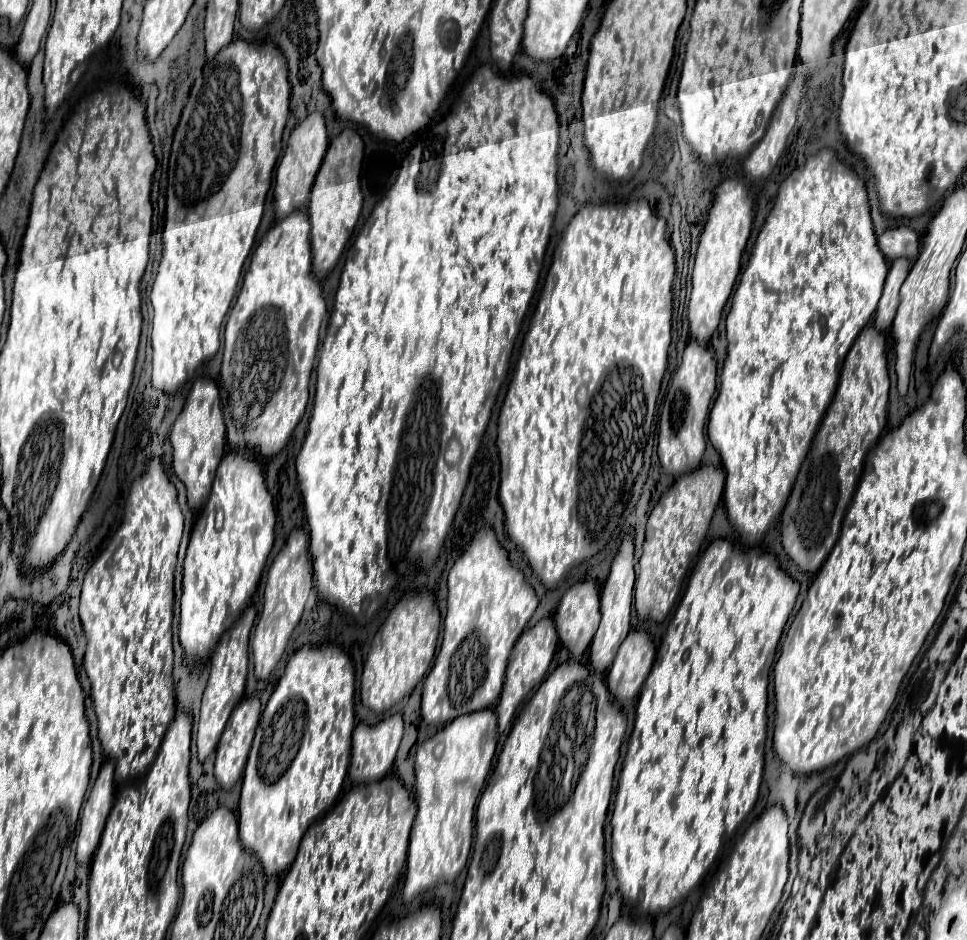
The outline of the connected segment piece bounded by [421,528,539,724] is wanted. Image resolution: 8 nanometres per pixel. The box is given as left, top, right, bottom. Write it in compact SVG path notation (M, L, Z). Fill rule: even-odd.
M481 528L473 536L467 550L455 560L447 578L447 586L449 586L449 596L447 596L445 636L443 636L441 650L435 658L435 664L423 684L421 716L427 724L447 724L455 716L463 714L459 708L451 704L447 694L447 684L449 684L449 672L451 672L451 656L455 654L457 646L467 638L467 634L473 630L484 630L485 647L489 650L485 654L487 676L477 696L469 700L469 712L489 708L491 704L497 702L503 688L509 652L539 604L535 590L525 582L523 572L511 566L507 552L499 546L495 532L491 528Z

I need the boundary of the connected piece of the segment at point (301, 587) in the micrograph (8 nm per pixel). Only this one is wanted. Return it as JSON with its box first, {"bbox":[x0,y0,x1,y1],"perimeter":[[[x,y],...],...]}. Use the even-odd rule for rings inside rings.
{"bbox":[253,528,313,680],"perimeter":[[[297,528],[289,534],[287,544],[281,548],[281,552],[275,556],[269,576],[267,576],[267,586],[265,586],[265,604],[261,612],[261,620],[257,622],[255,636],[253,636],[253,664],[255,664],[255,676],[257,680],[269,678],[277,662],[281,660],[287,642],[295,630],[295,626],[301,620],[307,596],[313,588],[313,566],[309,558],[309,538],[303,528]]]}

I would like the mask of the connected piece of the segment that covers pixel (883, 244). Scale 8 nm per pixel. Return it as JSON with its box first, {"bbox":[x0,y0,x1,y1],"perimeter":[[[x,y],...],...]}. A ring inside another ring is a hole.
{"bbox":[877,226,919,262],"perimeter":[[[907,226],[885,230],[877,238],[877,244],[887,260],[909,258],[911,262],[915,262],[919,254],[919,236]]]}

